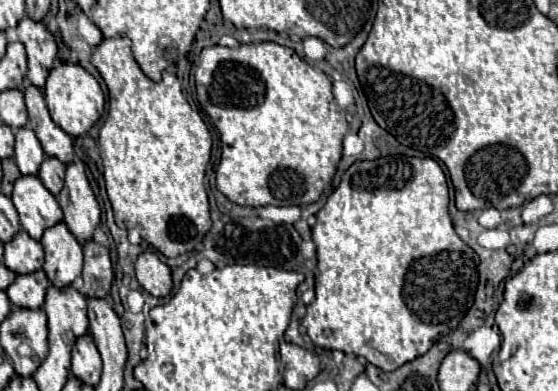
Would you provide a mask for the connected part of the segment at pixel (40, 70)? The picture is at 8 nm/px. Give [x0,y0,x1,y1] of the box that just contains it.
[17,16,57,86]

